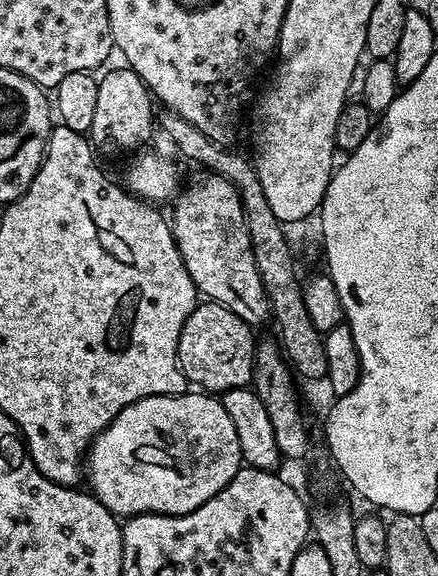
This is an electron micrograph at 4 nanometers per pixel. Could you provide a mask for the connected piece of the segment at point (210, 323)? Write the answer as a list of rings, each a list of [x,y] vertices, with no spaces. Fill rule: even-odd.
[[[203,300],[180,331],[178,366],[191,386],[201,387],[207,394],[221,395],[229,389],[245,389],[254,379],[255,330],[228,307]]]

